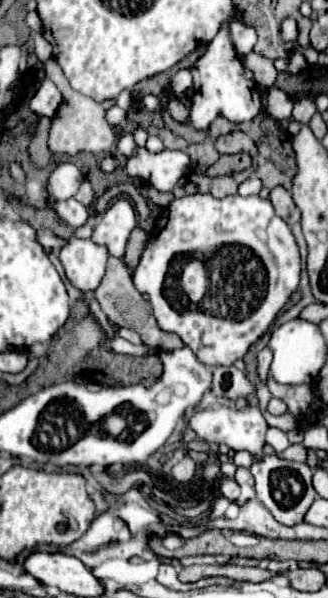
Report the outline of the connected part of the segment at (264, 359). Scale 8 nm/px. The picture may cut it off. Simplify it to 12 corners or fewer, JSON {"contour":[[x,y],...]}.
{"contour":[[270,349],[258,353],[258,377],[268,379],[272,361]]}

